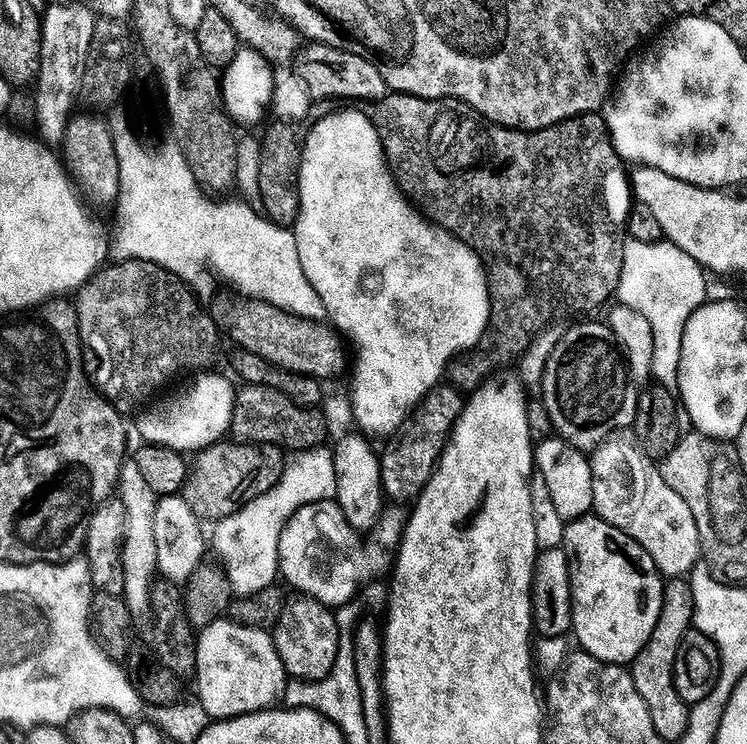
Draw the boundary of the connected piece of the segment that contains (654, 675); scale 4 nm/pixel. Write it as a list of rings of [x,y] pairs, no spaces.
[[[684,578],[669,579],[664,587],[664,605],[658,618],[658,626],[654,626],[650,642],[630,665],[634,686],[638,686],[638,694],[642,694],[650,712],[656,712],[660,720],[664,720],[664,716],[672,716],[672,694],[677,691],[676,659],[682,642],[693,627],[694,614],[694,594],[689,581]]]

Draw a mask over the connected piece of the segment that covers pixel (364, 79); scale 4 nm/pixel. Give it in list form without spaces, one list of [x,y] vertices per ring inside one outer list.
[[[309,43],[295,59],[296,73],[305,84],[311,99],[318,100],[370,100],[377,102],[390,92],[376,65],[367,56],[347,48],[331,48],[325,44]]]

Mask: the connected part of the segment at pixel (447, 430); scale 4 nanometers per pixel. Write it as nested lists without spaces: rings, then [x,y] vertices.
[[[437,386],[416,405],[411,416],[404,421],[404,427],[391,441],[392,444],[380,456],[380,482],[389,497],[396,500],[415,501],[425,486],[432,480],[432,474],[439,464],[452,431],[464,413],[465,397],[455,386]]]

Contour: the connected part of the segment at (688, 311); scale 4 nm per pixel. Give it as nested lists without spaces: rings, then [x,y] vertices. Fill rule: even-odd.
[[[632,238],[625,241],[623,268],[616,298],[621,305],[646,318],[652,332],[650,354],[664,370],[668,370],[681,362],[685,327],[693,313],[707,303],[708,284],[706,270],[698,261],[677,245],[667,240],[661,242],[648,246]],[[647,261],[652,268],[648,268]]]

